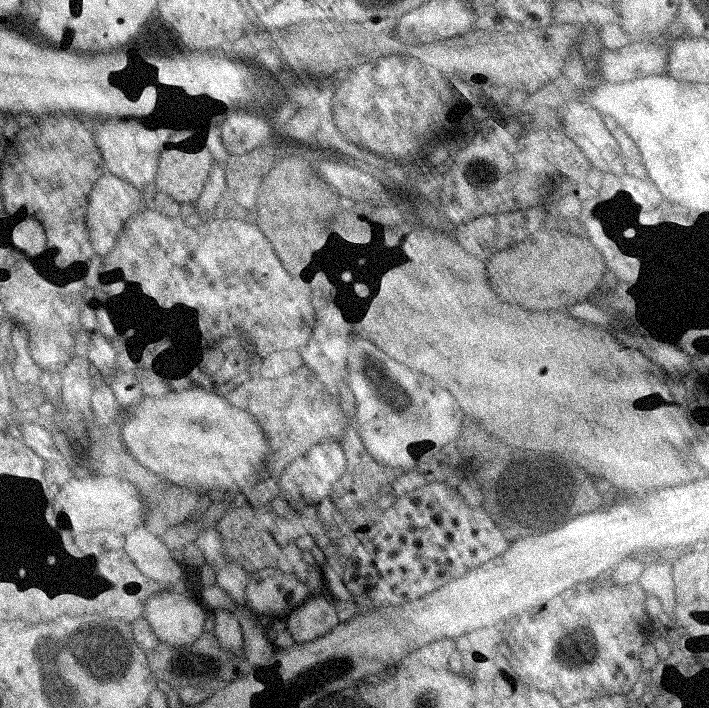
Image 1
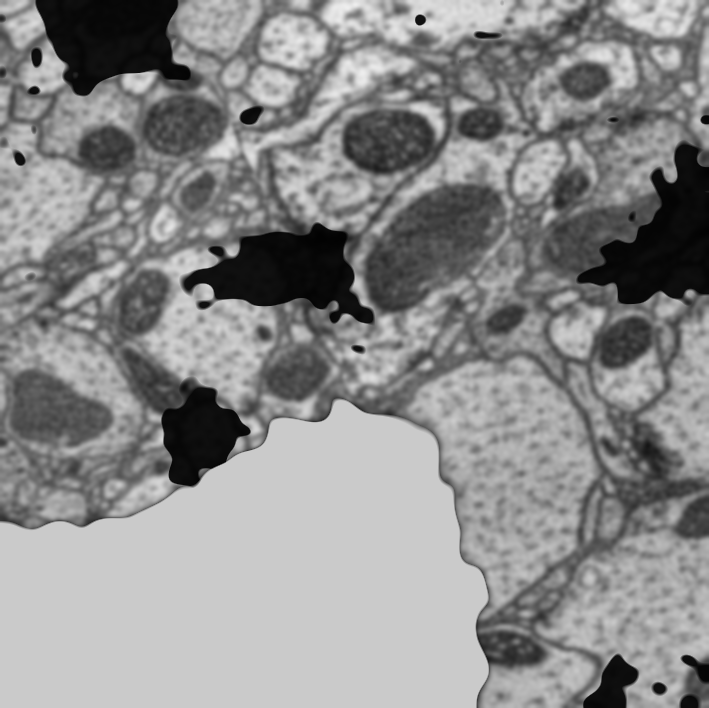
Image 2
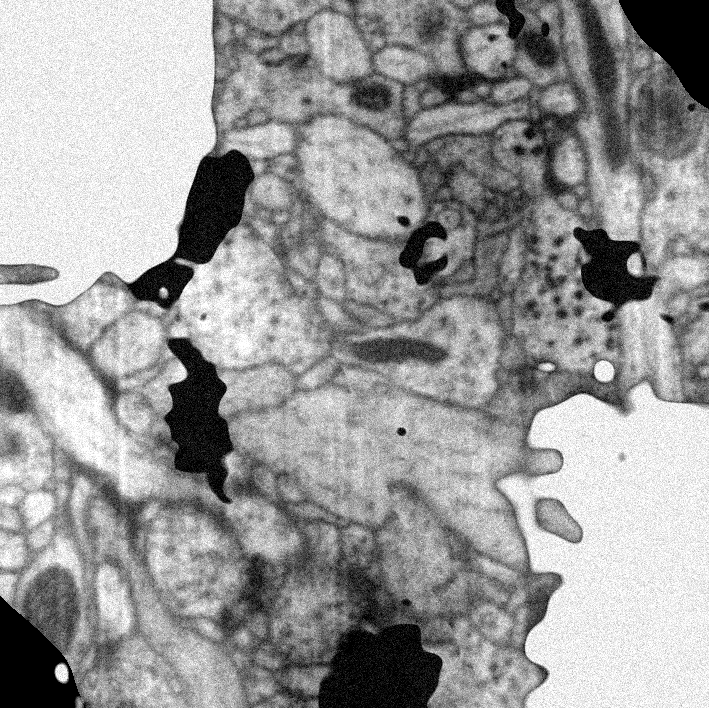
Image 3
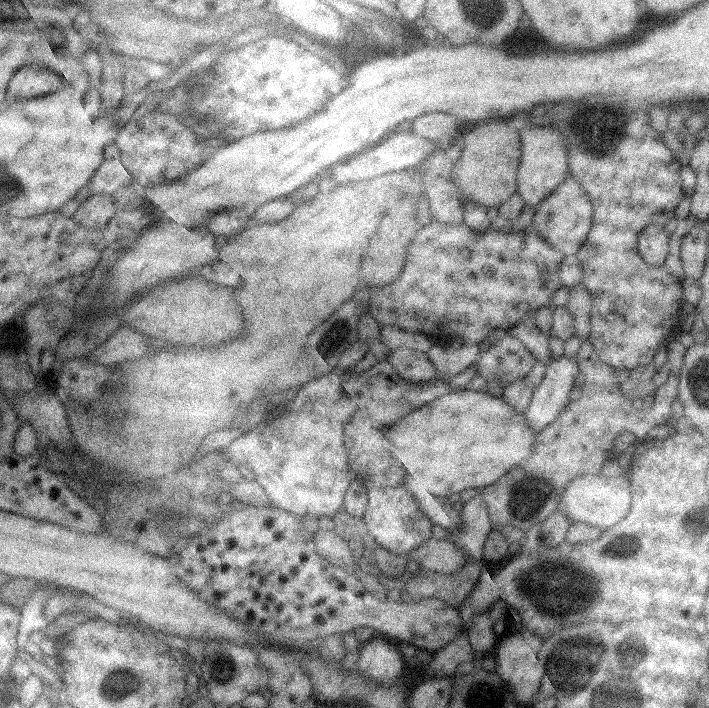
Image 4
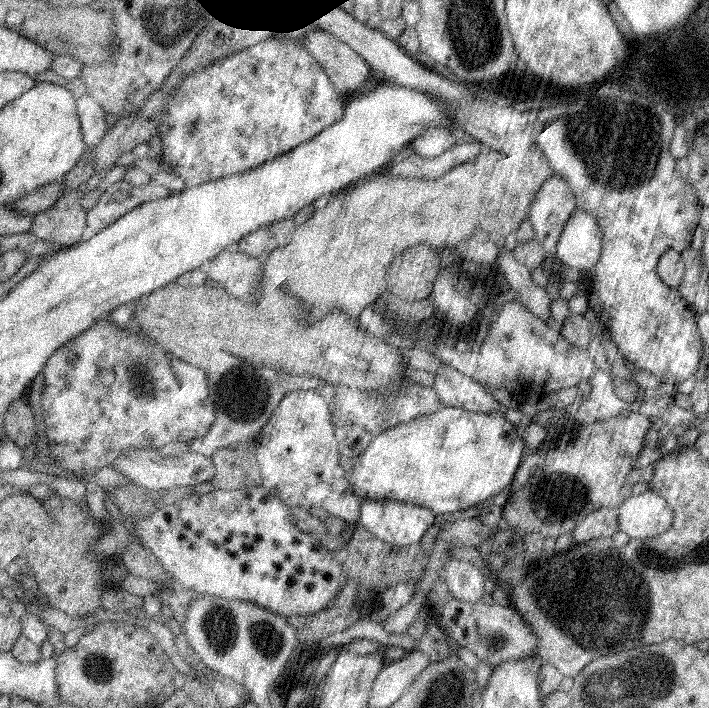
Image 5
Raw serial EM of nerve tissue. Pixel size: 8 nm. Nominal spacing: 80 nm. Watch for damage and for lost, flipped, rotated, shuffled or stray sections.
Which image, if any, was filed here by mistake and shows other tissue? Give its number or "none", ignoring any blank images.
2

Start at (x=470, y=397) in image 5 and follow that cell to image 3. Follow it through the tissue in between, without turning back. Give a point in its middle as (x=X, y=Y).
(x=330, y=275)

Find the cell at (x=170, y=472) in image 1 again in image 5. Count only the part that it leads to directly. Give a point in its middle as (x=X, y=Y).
(x=449, y=461)

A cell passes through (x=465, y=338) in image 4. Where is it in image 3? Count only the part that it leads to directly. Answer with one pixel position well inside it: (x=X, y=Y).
(x=235, y=290)

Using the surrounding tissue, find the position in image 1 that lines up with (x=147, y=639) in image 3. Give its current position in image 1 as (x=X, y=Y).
(x=467, y=33)

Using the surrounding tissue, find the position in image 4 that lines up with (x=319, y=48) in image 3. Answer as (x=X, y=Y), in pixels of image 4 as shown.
(x=598, y=483)

